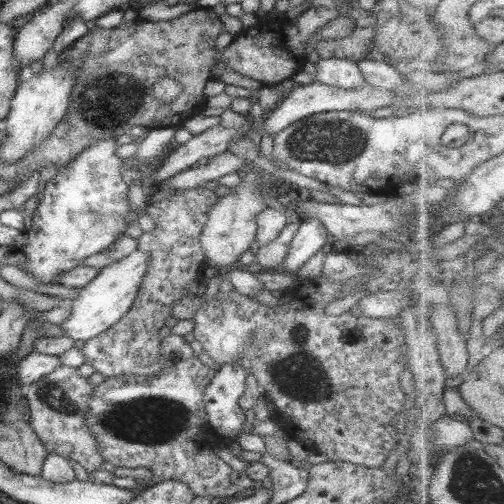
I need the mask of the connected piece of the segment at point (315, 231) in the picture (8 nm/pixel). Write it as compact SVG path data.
M305 216L297 219L299 221L298 229L289 243L289 249L287 249L282 266L277 268L279 272L287 274L287 276L295 275L298 268L317 250L329 249L327 230L317 218Z

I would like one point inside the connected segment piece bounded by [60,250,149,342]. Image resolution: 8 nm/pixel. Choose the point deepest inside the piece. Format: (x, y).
(105, 299)

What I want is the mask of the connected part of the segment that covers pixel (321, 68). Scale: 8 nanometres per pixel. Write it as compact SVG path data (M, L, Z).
M320 58L314 66L314 80L321 86L349 90L365 84L356 62L343 58Z

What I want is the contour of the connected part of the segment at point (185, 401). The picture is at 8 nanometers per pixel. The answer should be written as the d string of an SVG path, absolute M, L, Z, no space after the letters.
M169 334L161 338L158 360L161 361L160 372L156 376L136 377L121 376L109 378L92 388L91 399L87 401L85 421L89 434L96 441L96 452L105 462L123 468L149 468L153 474L149 481L136 481L136 487L145 487L151 482L175 480L182 482L194 496L203 496L211 500L225 496L236 496L252 490L253 481L244 471L232 470L217 456L218 447L229 443L223 440L207 422L203 394L205 386L213 379L217 369L201 364L188 346L189 338Z

